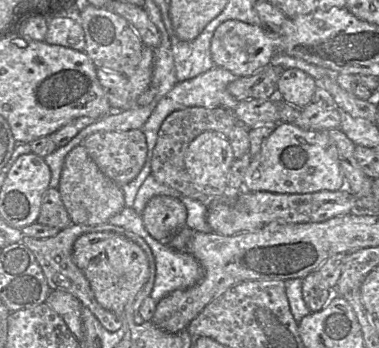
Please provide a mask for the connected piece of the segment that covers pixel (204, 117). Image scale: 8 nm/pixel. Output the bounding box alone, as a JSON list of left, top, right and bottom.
[151,107,238,200]

